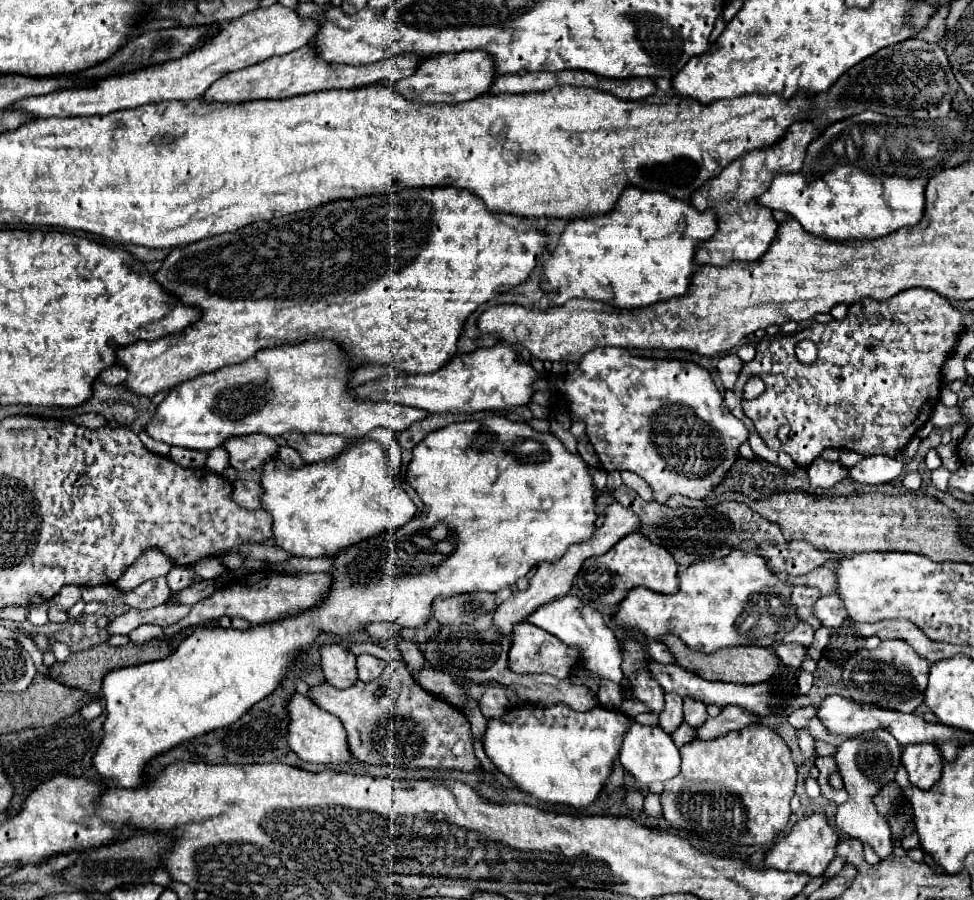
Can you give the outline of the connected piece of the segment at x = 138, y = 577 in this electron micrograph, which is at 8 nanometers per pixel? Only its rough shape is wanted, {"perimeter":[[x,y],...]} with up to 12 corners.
{"perimeter":[[144,551],[116,585],[132,591],[174,565],[160,551]]}

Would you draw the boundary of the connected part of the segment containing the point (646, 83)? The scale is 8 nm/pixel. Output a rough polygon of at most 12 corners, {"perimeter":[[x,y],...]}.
{"perimeter":[[608,79],[608,93],[624,101],[654,95],[652,79]]}

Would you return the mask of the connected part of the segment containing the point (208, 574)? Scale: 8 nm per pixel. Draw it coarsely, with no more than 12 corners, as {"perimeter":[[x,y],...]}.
{"perimeter":[[214,557],[194,565],[204,580],[215,579],[227,567]]}

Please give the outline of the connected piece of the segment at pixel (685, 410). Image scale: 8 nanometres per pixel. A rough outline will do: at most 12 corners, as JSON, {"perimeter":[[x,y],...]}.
{"perimeter":[[588,351],[542,375],[606,471],[706,499],[748,429],[710,371]]}

